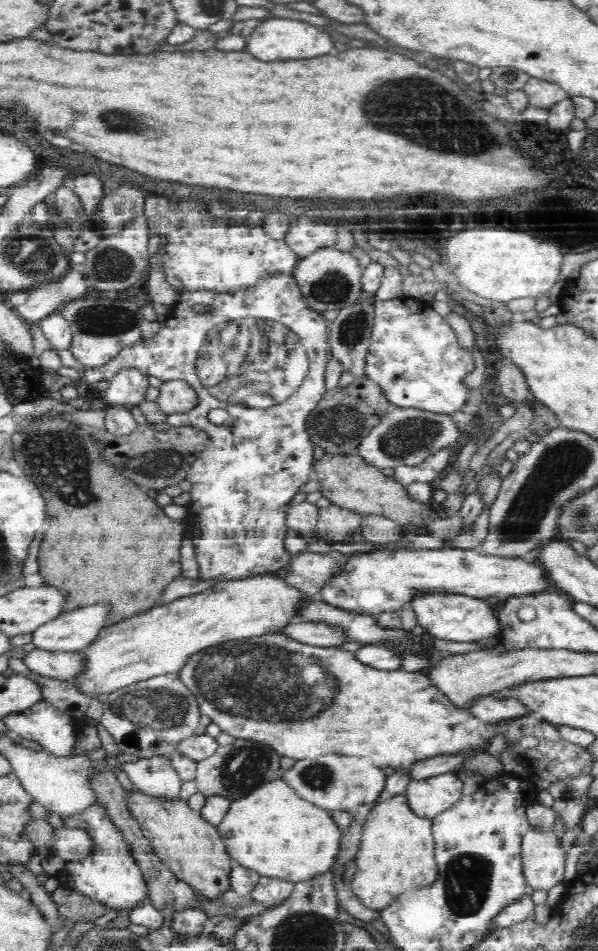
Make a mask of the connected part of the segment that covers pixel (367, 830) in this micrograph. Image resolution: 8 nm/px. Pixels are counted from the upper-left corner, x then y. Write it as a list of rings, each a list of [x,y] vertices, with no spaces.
[[[406,791],[396,793],[377,803],[365,823],[362,842],[360,842],[360,848],[355,856],[357,870],[350,880],[352,890],[364,906],[380,912],[401,892],[408,889],[417,890],[420,887],[429,887],[430,884],[436,882],[439,870],[435,858],[436,839],[434,839],[432,828],[432,819],[419,816],[413,812],[413,808],[408,803]]]

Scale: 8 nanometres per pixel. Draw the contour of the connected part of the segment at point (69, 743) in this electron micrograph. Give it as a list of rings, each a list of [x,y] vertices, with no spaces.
[[[45,700],[8,712],[3,720],[8,730],[38,742],[50,754],[70,756],[76,744],[74,720]]]

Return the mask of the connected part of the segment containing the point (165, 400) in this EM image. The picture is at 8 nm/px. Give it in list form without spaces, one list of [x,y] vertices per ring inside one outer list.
[[[172,379],[163,381],[156,401],[166,414],[188,412],[200,404],[200,396],[194,385],[186,380]]]

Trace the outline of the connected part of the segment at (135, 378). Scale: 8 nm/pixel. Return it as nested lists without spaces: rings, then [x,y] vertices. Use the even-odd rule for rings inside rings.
[[[122,370],[120,374],[110,380],[103,398],[99,401],[108,406],[134,404],[139,406],[148,400],[150,382],[148,377],[136,370]]]

